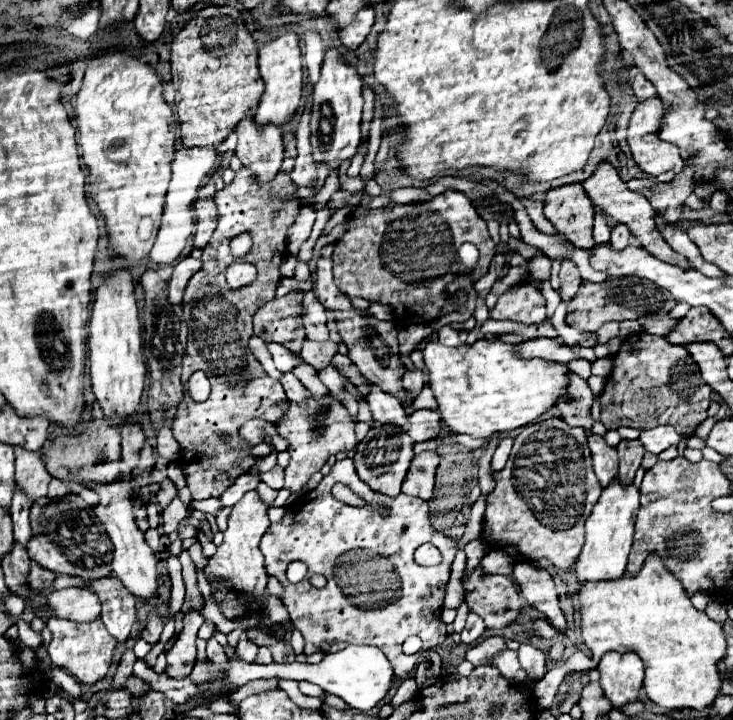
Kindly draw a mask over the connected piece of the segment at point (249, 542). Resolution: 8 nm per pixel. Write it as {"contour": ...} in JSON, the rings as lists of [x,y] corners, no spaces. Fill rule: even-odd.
{"contour":[[[248,491],[234,507],[232,507],[232,515],[228,519],[228,529],[224,531],[224,541],[218,547],[216,555],[212,555],[204,567],[204,575],[210,583],[214,581],[222,581],[226,583],[228,591],[234,591],[238,595],[242,595],[242,605],[238,607],[228,607],[228,605],[220,605],[222,615],[228,621],[236,621],[236,619],[244,619],[248,617],[254,609],[252,603],[258,601],[268,585],[268,573],[264,569],[264,557],[260,553],[260,539],[266,533],[270,519],[266,513],[266,505],[260,501],[256,491]]]}

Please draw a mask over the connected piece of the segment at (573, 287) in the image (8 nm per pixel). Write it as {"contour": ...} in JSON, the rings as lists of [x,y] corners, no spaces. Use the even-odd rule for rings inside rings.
{"contour":[[[562,261],[560,281],[562,281],[560,295],[562,295],[564,303],[568,305],[568,301],[574,297],[574,293],[578,291],[578,287],[580,287],[580,283],[582,283],[580,271],[578,271],[578,267],[576,267],[576,263],[574,263],[574,261]]]}

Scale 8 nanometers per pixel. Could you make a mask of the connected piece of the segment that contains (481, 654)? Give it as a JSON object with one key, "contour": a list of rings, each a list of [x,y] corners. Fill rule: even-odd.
{"contour":[[[488,637],[484,641],[480,641],[478,645],[470,647],[470,651],[466,653],[466,659],[474,665],[474,667],[480,667],[480,665],[486,665],[494,659],[496,653],[504,651],[506,649],[506,641],[504,637]]]}

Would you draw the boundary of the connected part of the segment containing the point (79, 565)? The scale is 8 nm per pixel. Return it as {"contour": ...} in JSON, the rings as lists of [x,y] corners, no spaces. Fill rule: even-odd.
{"contour":[[[76,495],[34,505],[30,519],[34,537],[28,545],[28,555],[32,561],[54,573],[74,575],[84,581],[96,581],[112,575],[114,545],[106,533],[106,527]]]}

